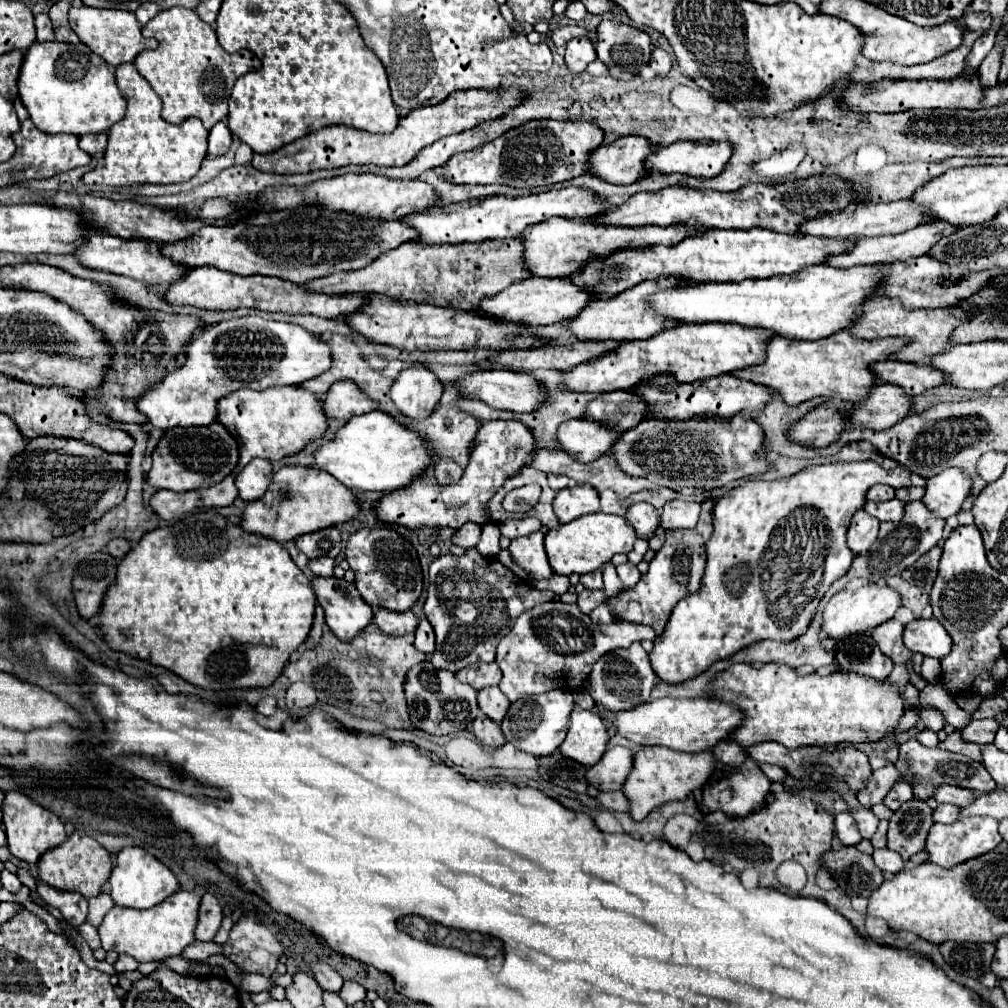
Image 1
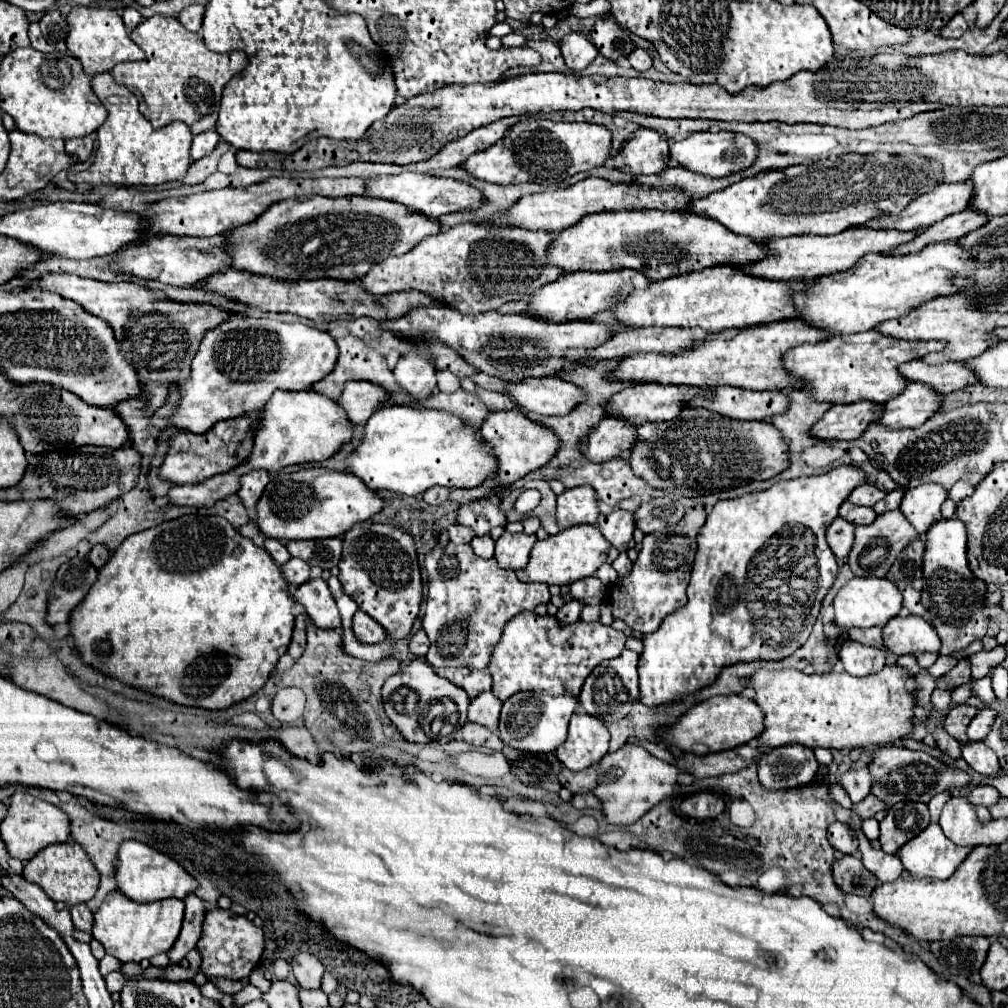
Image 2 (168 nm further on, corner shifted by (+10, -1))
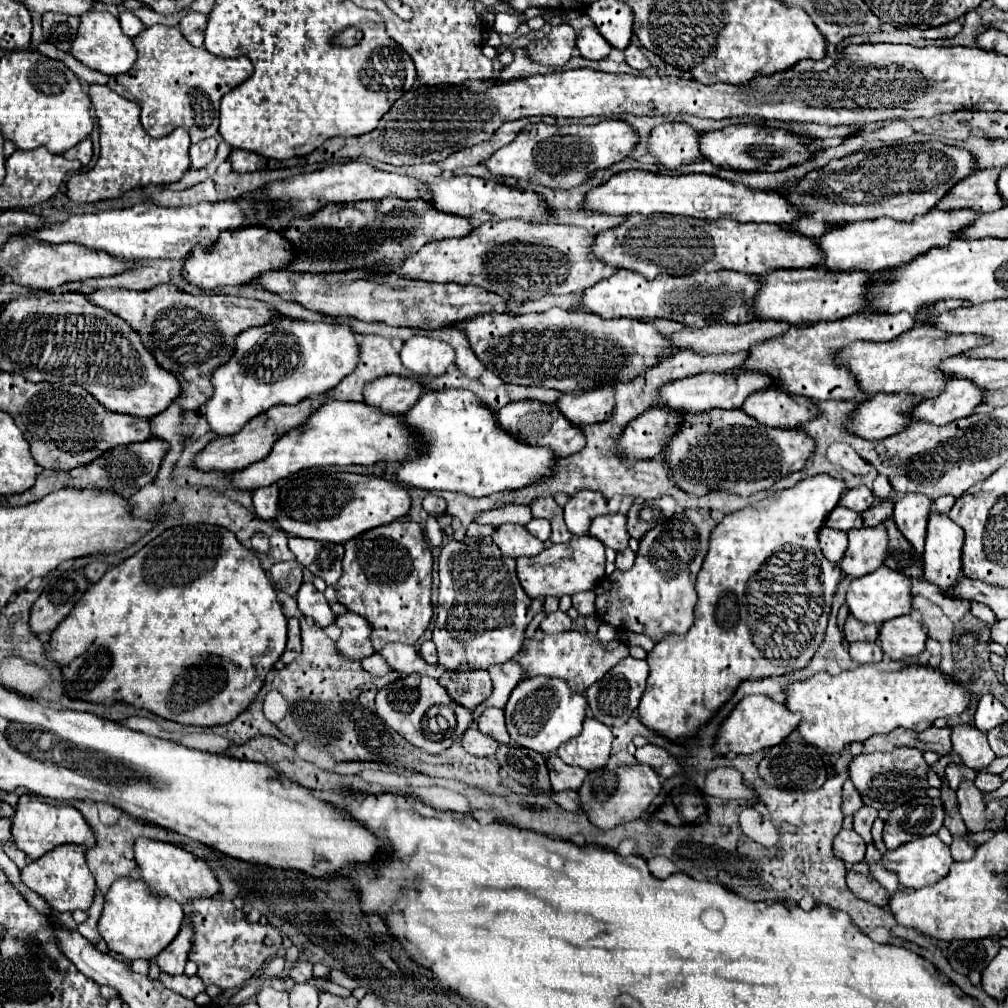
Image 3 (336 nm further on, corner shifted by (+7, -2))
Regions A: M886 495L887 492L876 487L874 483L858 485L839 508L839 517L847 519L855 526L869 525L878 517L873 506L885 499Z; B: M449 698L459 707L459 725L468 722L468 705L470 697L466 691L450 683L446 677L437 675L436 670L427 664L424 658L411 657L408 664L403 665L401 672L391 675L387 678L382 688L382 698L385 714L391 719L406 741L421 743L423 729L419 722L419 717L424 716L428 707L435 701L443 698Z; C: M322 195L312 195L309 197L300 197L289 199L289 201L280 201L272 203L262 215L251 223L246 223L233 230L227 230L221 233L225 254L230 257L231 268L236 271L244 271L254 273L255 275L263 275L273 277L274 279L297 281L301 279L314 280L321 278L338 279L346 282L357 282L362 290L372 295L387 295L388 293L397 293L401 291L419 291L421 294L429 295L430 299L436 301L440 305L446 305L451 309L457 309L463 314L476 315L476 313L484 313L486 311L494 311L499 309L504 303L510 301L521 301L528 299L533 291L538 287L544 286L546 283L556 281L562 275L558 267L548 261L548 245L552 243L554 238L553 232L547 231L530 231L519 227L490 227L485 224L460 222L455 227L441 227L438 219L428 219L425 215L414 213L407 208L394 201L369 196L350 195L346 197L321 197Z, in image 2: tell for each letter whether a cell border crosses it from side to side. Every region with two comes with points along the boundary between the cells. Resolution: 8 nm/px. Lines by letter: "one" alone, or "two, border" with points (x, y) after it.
A: two, border (847, 500), (855, 504), (872, 507)
B: one
C: two, border (441, 227), (438, 232), (424, 236), (402, 254), (389, 256), (373, 264), (355, 281)

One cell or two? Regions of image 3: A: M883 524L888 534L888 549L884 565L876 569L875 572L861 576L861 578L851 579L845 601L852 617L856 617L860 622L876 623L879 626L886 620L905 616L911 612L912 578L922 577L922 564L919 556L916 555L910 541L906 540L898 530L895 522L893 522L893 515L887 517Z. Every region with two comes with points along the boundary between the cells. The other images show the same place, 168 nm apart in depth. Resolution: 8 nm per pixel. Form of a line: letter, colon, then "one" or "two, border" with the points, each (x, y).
A: two, border (884, 565), (907, 575), (911, 579)

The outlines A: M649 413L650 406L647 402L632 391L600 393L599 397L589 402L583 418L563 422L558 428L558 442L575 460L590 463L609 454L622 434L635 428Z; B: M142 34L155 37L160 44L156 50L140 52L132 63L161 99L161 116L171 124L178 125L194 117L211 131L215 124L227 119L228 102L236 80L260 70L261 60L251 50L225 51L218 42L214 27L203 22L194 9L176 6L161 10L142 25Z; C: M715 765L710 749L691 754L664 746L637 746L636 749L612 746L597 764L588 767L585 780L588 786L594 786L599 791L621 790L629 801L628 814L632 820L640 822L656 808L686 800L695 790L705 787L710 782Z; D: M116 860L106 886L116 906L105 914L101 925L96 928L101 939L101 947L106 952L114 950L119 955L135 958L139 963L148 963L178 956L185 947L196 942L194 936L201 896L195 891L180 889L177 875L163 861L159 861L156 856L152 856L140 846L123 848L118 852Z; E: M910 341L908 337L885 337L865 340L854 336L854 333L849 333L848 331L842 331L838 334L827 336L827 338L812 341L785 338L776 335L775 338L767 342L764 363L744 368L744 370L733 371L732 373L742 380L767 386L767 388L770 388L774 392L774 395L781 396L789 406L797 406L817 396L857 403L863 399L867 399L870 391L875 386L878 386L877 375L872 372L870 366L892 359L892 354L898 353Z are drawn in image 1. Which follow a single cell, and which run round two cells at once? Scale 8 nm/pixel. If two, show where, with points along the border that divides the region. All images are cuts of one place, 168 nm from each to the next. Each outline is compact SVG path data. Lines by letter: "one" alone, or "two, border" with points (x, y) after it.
A: two, border (584, 417), (607, 425), (621, 435)
B: one
C: two, border (634, 749), (632, 751), (631, 767), (620, 787), (621, 789)
D: two, border (179, 889), (162, 902), (150, 907), (138, 909), (135, 907), (116, 906)
E: one

